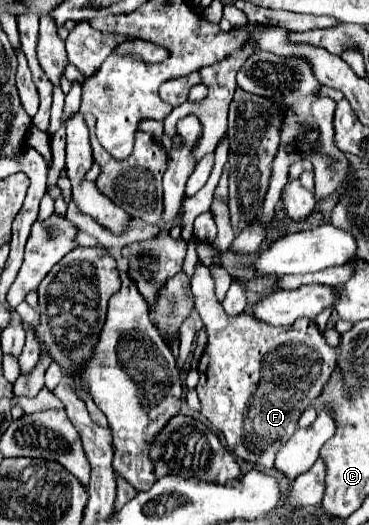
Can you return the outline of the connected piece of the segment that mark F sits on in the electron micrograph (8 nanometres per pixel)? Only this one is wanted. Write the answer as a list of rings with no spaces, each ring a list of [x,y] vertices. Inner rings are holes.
[[[200,266],[196,270],[192,278],[192,294],[196,300],[196,312],[200,314],[208,332],[208,344],[198,362],[200,382],[196,392],[202,402],[200,414],[206,416],[206,420],[224,434],[228,448],[236,456],[246,462],[272,468],[280,446],[292,438],[300,414],[312,406],[314,398],[318,398],[320,390],[324,390],[324,382],[328,382],[332,376],[336,366],[336,350],[324,342],[316,324],[308,318],[300,318],[292,326],[276,328],[264,322],[256,322],[250,312],[242,312],[240,316],[226,316],[222,304],[216,300],[214,280],[208,266]]]

